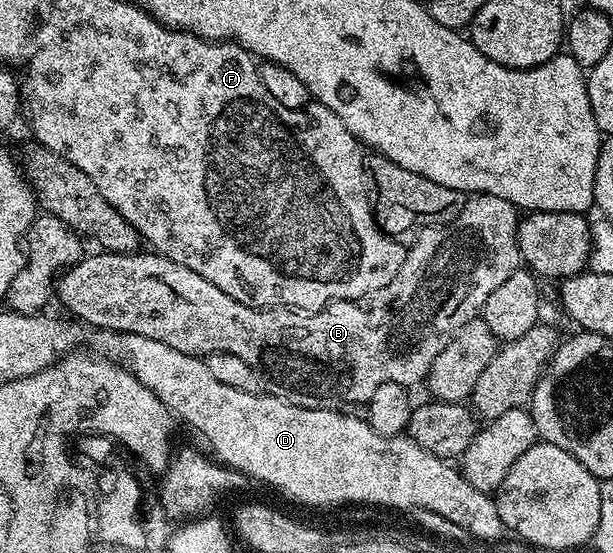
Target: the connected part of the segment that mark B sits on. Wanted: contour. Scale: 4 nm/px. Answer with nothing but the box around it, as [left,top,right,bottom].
[56,195,523,409]

